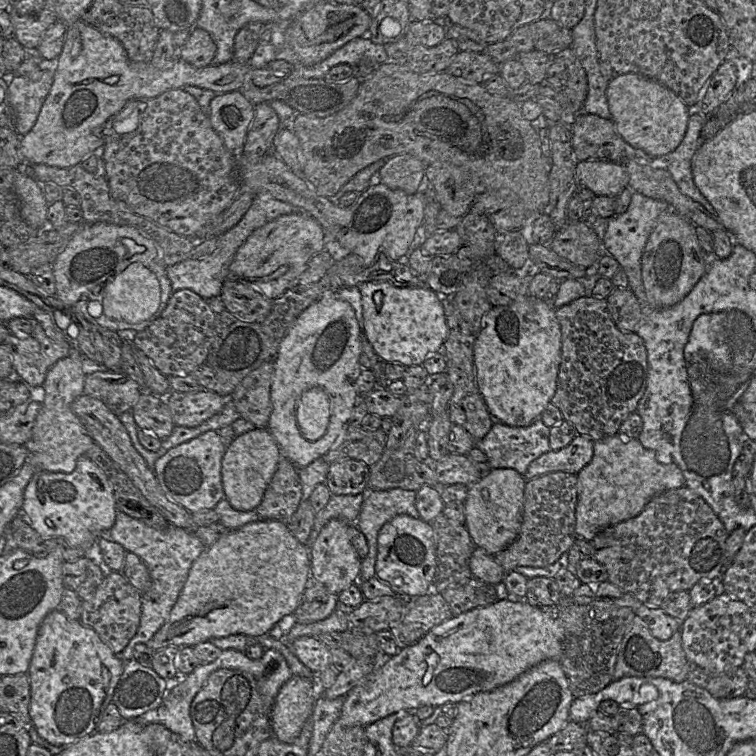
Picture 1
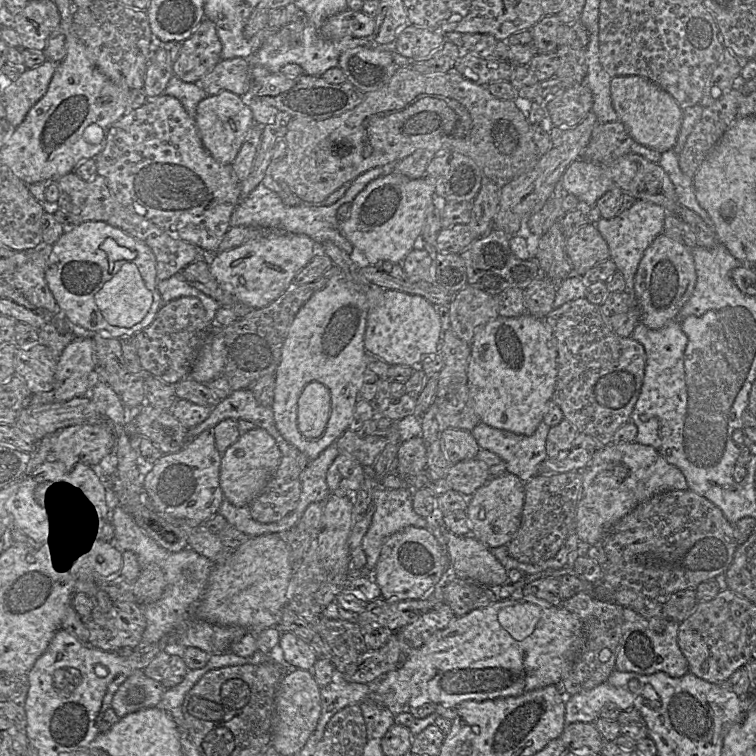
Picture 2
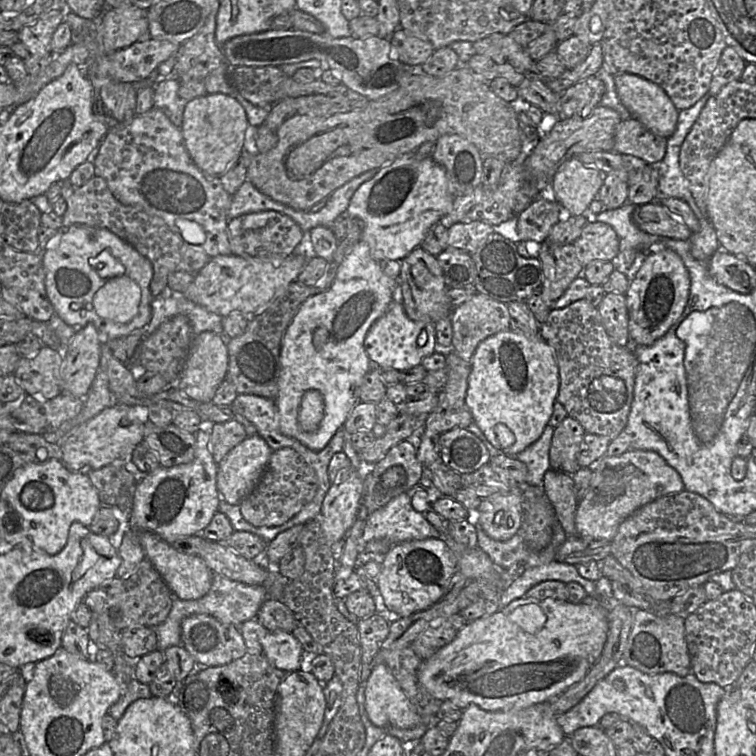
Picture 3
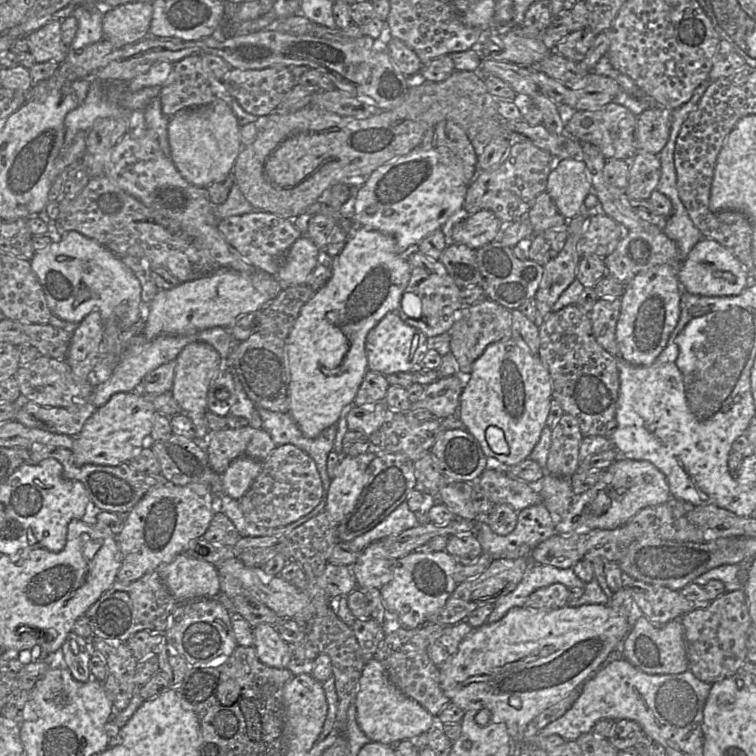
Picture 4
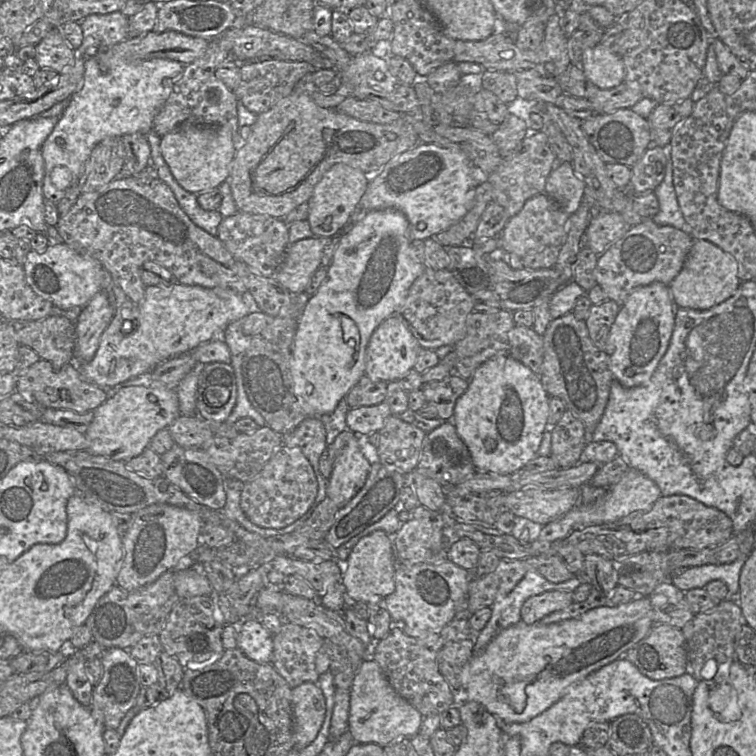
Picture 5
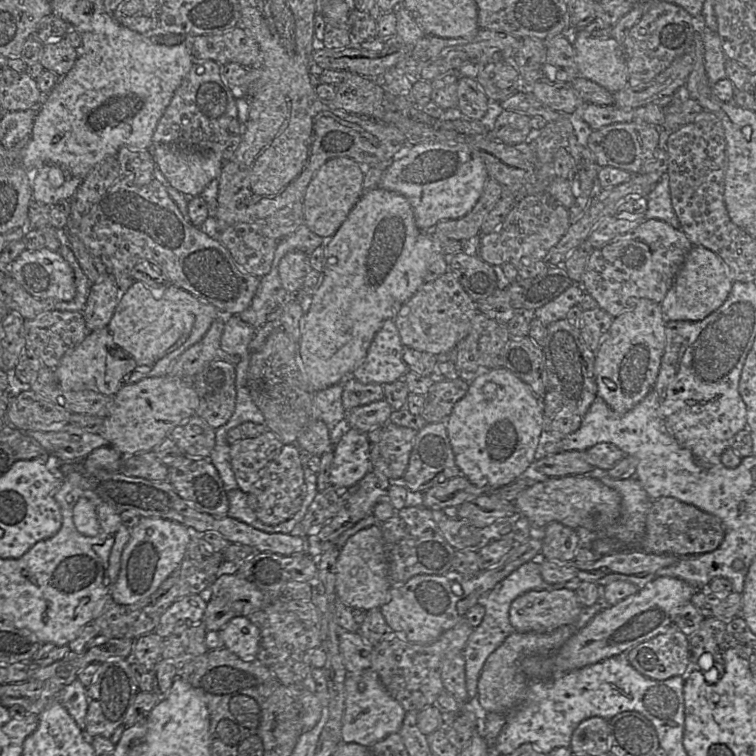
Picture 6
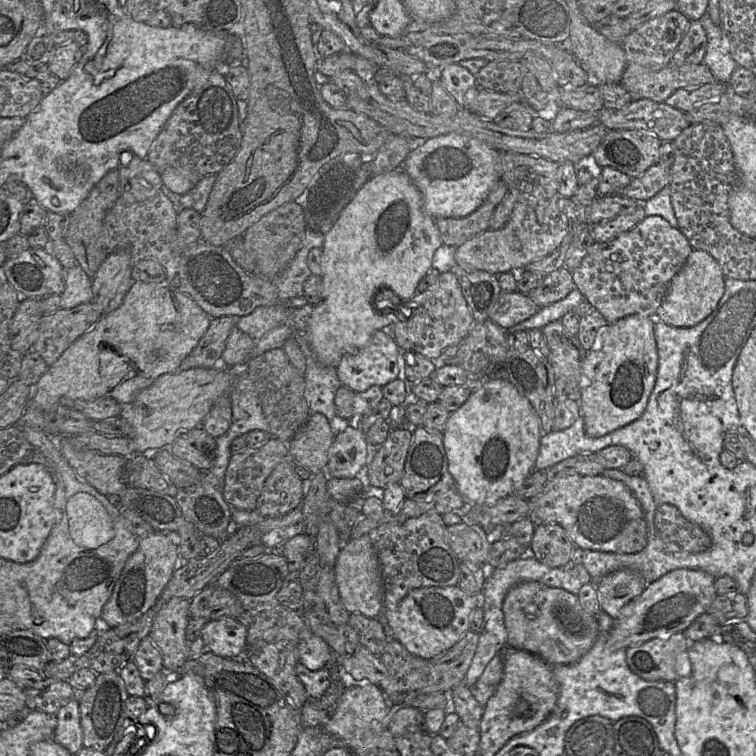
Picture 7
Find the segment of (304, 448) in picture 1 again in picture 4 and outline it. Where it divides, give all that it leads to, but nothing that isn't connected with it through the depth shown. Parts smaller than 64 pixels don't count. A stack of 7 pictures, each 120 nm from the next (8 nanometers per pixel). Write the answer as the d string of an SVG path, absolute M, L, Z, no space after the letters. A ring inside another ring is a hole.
M364 227L349 235L332 263L329 279L303 305L285 342L288 413L305 437L317 437L338 421L344 406L353 403L368 370L366 337L387 313L397 311L410 278L410 265L397 253L394 237Z

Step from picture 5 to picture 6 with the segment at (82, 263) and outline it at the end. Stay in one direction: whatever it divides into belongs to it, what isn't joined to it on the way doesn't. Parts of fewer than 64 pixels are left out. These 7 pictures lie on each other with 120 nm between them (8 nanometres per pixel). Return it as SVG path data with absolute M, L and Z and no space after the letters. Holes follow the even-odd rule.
M43 247L39 250L23 250L7 267L7 275L12 277L30 295L39 299L71 301L75 296L74 272L60 252Z

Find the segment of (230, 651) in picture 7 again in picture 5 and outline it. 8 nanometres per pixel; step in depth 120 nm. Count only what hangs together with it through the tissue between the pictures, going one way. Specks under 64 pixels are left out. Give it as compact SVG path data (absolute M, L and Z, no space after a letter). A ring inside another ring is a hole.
M248 619L241 625L232 624L237 634L237 648L257 663L270 663L273 652L273 634L257 619Z

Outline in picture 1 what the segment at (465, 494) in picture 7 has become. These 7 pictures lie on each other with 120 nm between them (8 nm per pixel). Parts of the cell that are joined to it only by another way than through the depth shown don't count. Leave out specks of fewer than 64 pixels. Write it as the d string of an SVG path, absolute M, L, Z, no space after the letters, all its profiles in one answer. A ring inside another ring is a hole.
M526 295L523 300L517 300L508 305L492 306L488 313L484 315L482 320L482 327L476 336L476 341L474 344L474 364L476 367L476 379L478 383L478 388L489 410L489 413L493 418L493 424L495 422L501 422L508 426L526 427L532 424L535 420L541 419L540 417L543 411L551 402L556 392L561 356L562 333L560 325L556 318L556 308L554 306L550 306L544 301L531 295Z

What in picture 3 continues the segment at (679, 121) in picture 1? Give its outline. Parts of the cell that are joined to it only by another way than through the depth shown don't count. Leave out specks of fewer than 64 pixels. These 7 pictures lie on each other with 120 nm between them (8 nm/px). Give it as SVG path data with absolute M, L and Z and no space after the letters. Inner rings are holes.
M617 74L614 83L620 102L633 118L657 136L668 139L674 133L679 111L661 87L634 74Z

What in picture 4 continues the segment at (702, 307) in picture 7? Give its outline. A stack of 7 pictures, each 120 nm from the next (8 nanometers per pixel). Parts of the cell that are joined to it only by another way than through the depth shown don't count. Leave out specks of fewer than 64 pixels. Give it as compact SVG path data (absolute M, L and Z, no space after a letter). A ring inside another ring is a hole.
M702 238L678 268L683 291L706 297L737 296L747 287L748 272L736 256L717 241Z

